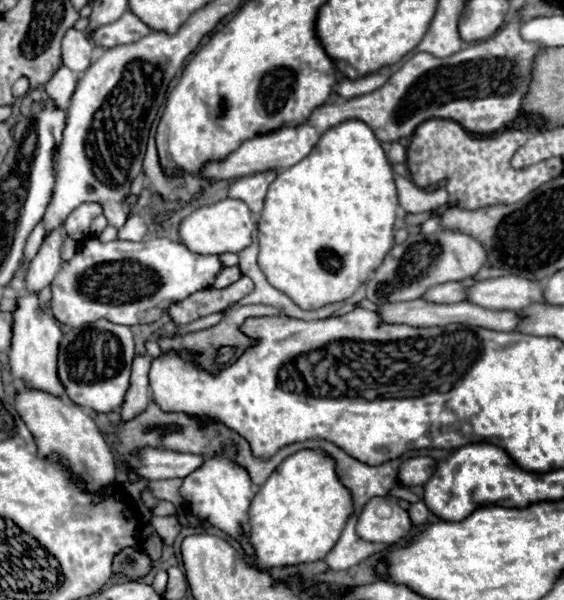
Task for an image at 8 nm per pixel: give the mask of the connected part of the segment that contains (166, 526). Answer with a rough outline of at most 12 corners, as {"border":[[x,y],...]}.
{"border":[[152,517],[152,527],[164,543],[172,543],[182,529],[174,517]]}

